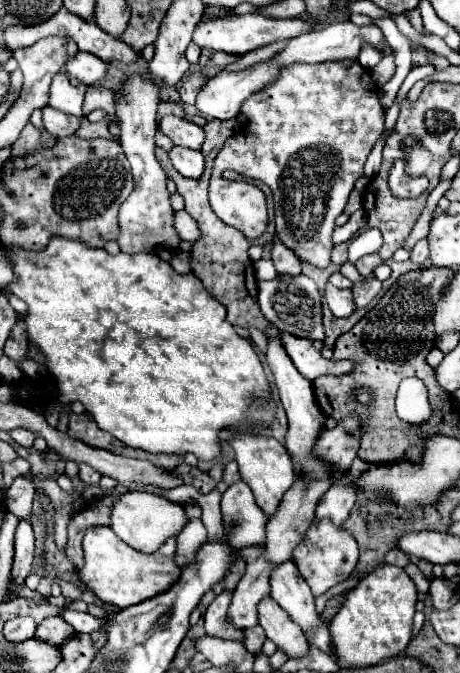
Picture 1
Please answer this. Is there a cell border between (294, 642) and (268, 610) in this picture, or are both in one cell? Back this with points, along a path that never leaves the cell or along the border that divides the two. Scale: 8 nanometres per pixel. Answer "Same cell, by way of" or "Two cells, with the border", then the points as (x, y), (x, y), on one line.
Same cell, by way of (278, 628)

